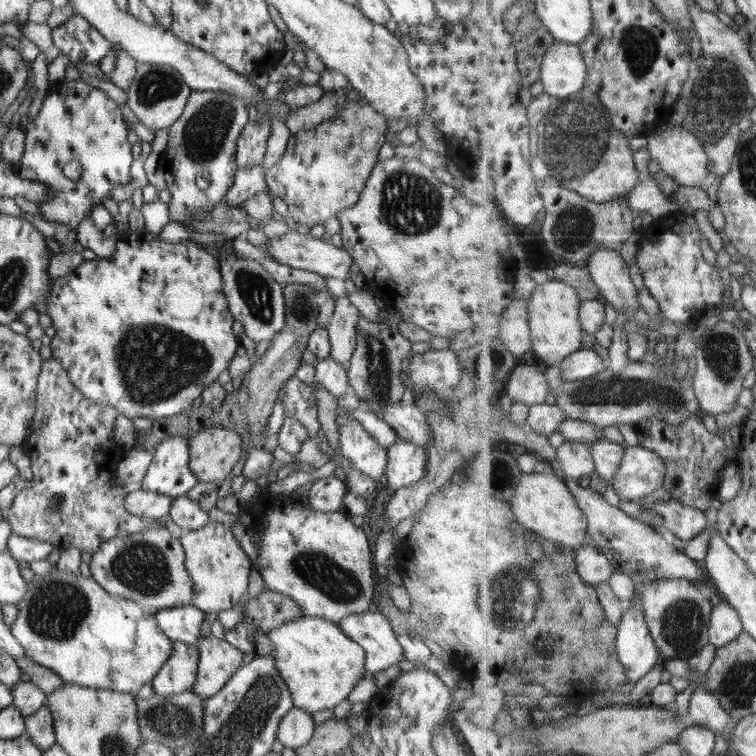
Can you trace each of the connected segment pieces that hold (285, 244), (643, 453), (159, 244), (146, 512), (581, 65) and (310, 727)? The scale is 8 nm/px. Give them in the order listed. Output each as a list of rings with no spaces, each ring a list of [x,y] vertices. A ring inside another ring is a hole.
[[[292,228],[288,233],[280,237],[269,238],[269,240],[270,247],[264,252],[280,264],[321,274],[322,277],[326,278],[328,290],[334,296],[347,293],[345,280],[351,278],[350,265],[353,263],[353,256],[344,247],[338,248],[329,239],[316,239],[310,233],[301,234]]]
[[[642,445],[628,447],[622,469],[613,482],[622,500],[640,501],[665,486],[668,462],[658,453]]]
[[[143,230],[140,235],[130,232],[117,241],[116,252],[108,258],[94,258],[84,260],[72,273],[53,279],[51,294],[47,297],[47,313],[52,317],[56,336],[51,340],[52,359],[60,361],[65,366],[72,384],[78,392],[91,401],[104,403],[118,410],[125,417],[134,419],[145,417],[151,420],[173,417],[186,412],[193,405],[193,401],[202,395],[206,386],[210,386],[218,376],[229,368],[230,361],[236,356],[239,339],[233,331],[234,318],[230,312],[226,295],[222,290],[219,261],[211,253],[194,241],[183,240],[172,244],[163,241],[157,233]]]
[[[140,489],[126,495],[125,507],[130,514],[162,520],[169,514],[173,499],[167,494]]]
[[[556,39],[541,65],[545,91],[562,99],[582,92],[590,80],[590,66],[579,45]]]
[[[294,706],[282,717],[276,736],[285,747],[296,749],[308,744],[314,729],[312,714]]]

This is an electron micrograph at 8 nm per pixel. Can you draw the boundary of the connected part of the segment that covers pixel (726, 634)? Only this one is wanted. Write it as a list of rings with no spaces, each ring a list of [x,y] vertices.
[[[730,602],[717,605],[711,625],[712,644],[717,648],[726,646],[746,631],[741,612]]]

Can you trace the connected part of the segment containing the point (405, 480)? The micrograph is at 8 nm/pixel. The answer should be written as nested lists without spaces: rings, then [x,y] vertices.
[[[398,439],[387,448],[388,463],[382,486],[395,491],[422,481],[426,477],[426,463],[428,463],[426,453],[426,448]]]

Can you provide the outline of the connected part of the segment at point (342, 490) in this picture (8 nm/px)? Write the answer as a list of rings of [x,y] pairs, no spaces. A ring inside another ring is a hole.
[[[318,478],[309,490],[311,508],[322,512],[342,510],[342,498],[347,493],[347,486],[338,478]]]

